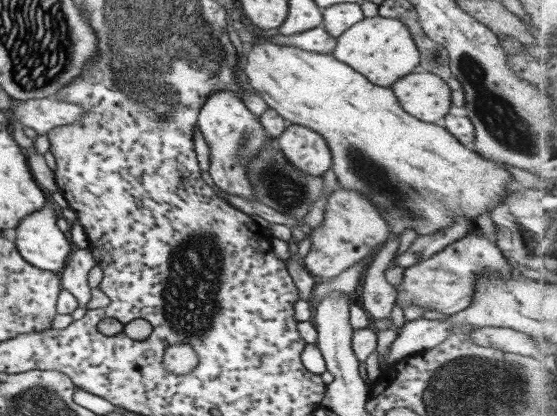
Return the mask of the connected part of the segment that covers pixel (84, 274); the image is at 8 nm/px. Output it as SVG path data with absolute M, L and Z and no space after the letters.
M74 247L68 260L60 270L61 289L68 290L79 302L80 308L86 308L90 300L90 286L87 282L89 270L96 265L96 259L92 256L90 249Z

